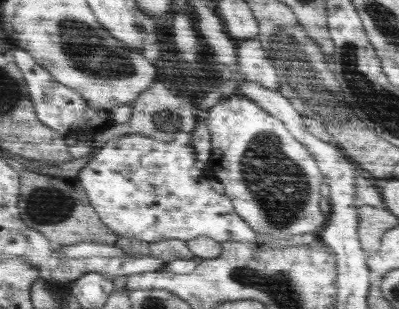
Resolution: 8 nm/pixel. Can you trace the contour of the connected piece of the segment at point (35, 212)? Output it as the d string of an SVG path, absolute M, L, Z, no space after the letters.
M20 172L20 190L17 202L24 224L46 236L51 246L69 246L79 243L112 245L120 238L110 231L96 210L89 204L85 190L76 178L60 178L35 172Z

